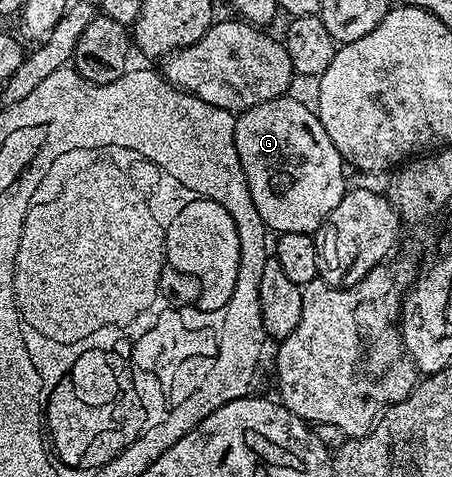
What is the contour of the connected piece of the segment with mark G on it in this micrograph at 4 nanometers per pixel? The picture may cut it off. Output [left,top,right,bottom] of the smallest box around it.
[234,96,348,234]

